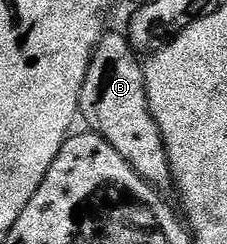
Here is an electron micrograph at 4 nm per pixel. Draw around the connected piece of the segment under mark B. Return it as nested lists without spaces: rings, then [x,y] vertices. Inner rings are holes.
[[[104,31],[81,86],[79,110],[82,123],[84,120],[90,131],[105,138],[105,142],[109,142],[109,146],[113,146],[113,150],[117,150],[117,154],[121,154],[121,158],[125,158],[125,162],[129,162],[129,166],[145,178],[145,182],[167,190],[173,184],[171,163],[163,135],[151,113],[143,65],[140,53],[136,52],[122,31]]]

